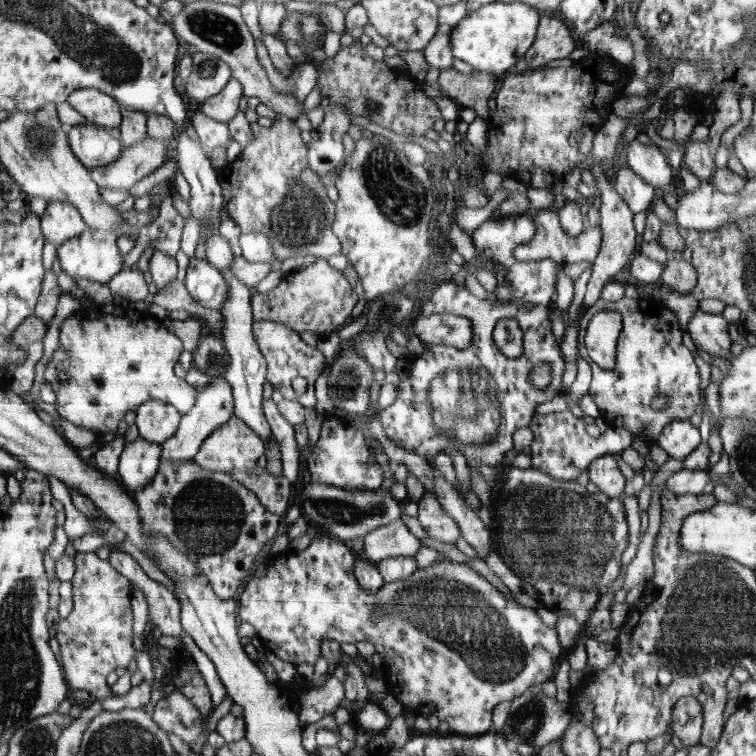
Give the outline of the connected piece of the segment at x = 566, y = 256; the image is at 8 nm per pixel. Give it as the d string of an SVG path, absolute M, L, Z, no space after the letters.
M556 209L545 210L532 218L535 224L536 232L530 242L517 246L512 255L518 262L535 263L544 259L555 260L561 266L574 264L582 260L588 260L590 263L595 261L601 248L601 230L600 226L586 227L578 236L571 236L563 227L560 221L559 213Z

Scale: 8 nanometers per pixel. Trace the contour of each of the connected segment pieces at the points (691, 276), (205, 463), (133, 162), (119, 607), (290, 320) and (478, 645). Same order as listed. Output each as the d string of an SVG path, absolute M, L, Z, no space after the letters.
M672 258L663 265L659 284L672 291L689 294L697 285L697 272L694 265L686 260Z
M232 415L222 426L219 426L207 440L200 446L199 452L194 456L196 465L203 468L212 468L222 473L231 471L251 472L256 471L256 460L264 454L264 440L255 430L240 417Z
M147 136L142 142L125 147L123 154L114 163L90 171L92 176L96 176L96 184L100 184L100 188L126 190L168 160L166 143Z
M78 552L75 556L75 572L72 578L73 609L66 619L60 619L56 639L59 642L61 663L67 679L74 691L88 691L93 698L106 699L116 697L106 683L106 676L112 670L126 670L130 660L134 658L134 642L132 642L132 608L130 608L131 581L107 560L102 560L95 552Z
M316 257L314 263L286 276L275 288L257 293L252 299L251 308L254 321L278 322L298 333L308 330L327 334L337 331L350 321L358 299L346 275L330 266L326 259Z
M320 535L313 538L310 545L297 553L296 550L288 548L279 555L268 555L266 574L264 578L253 577L246 581L244 595L240 596L240 620L248 622L254 626L256 640L263 648L274 652L278 657L292 664L316 664L316 660L321 655L321 644L323 640L335 640L342 644L356 644L360 641L371 642L375 650L382 654L383 670L386 671L386 684L390 693L392 693L403 708L410 708L416 714L422 715L428 719L433 714L438 721L444 721L450 727L450 732L460 733L462 735L484 735L492 730L492 711L497 704L504 700L514 700L523 694L524 691L530 690L532 685L541 685L543 682L550 680L556 668L556 660L562 654L562 645L558 640L557 628L548 626L542 622L536 610L524 606L506 602L502 592L498 592L484 576L482 568L466 565L466 563L452 563L450 559L440 561L437 559L434 563L425 568L420 568L410 577L394 583L386 583L378 592L368 593L359 585L358 578L355 577L355 560L352 557L352 551L346 546L342 539L329 538L328 535Z

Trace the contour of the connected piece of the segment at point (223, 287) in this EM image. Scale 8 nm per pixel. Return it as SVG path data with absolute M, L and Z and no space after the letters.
M190 258L185 287L194 300L206 308L220 309L227 299L227 282L222 271L207 260Z

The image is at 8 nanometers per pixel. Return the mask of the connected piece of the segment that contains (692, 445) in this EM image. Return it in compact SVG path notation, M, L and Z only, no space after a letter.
M688 419L673 420L660 432L659 445L672 460L684 461L702 442L700 430Z

